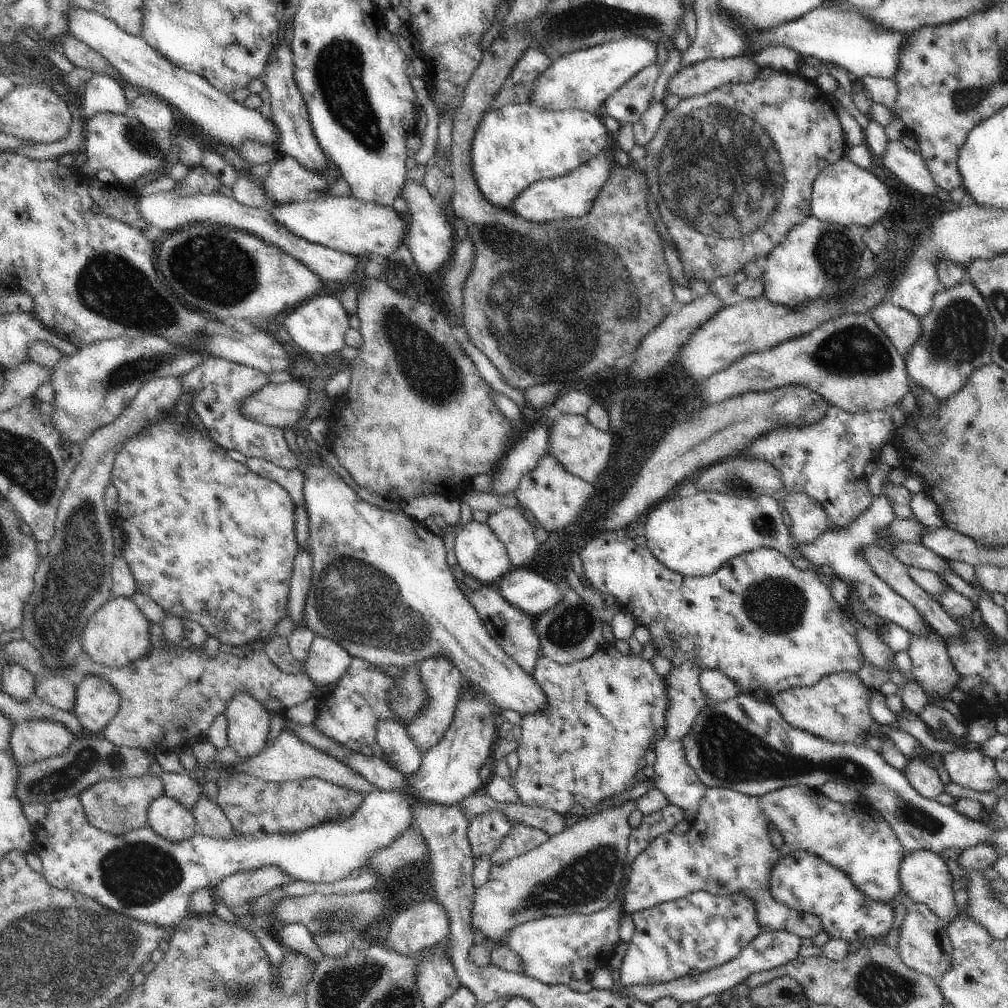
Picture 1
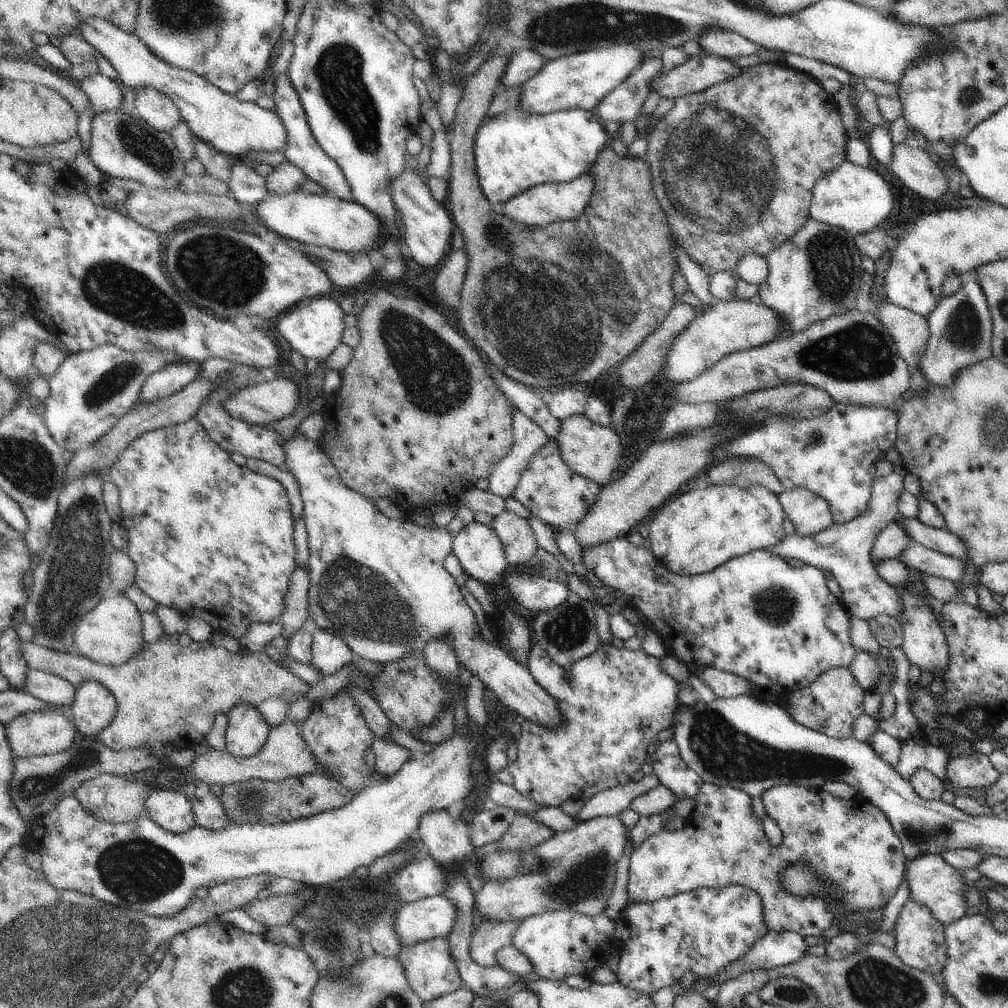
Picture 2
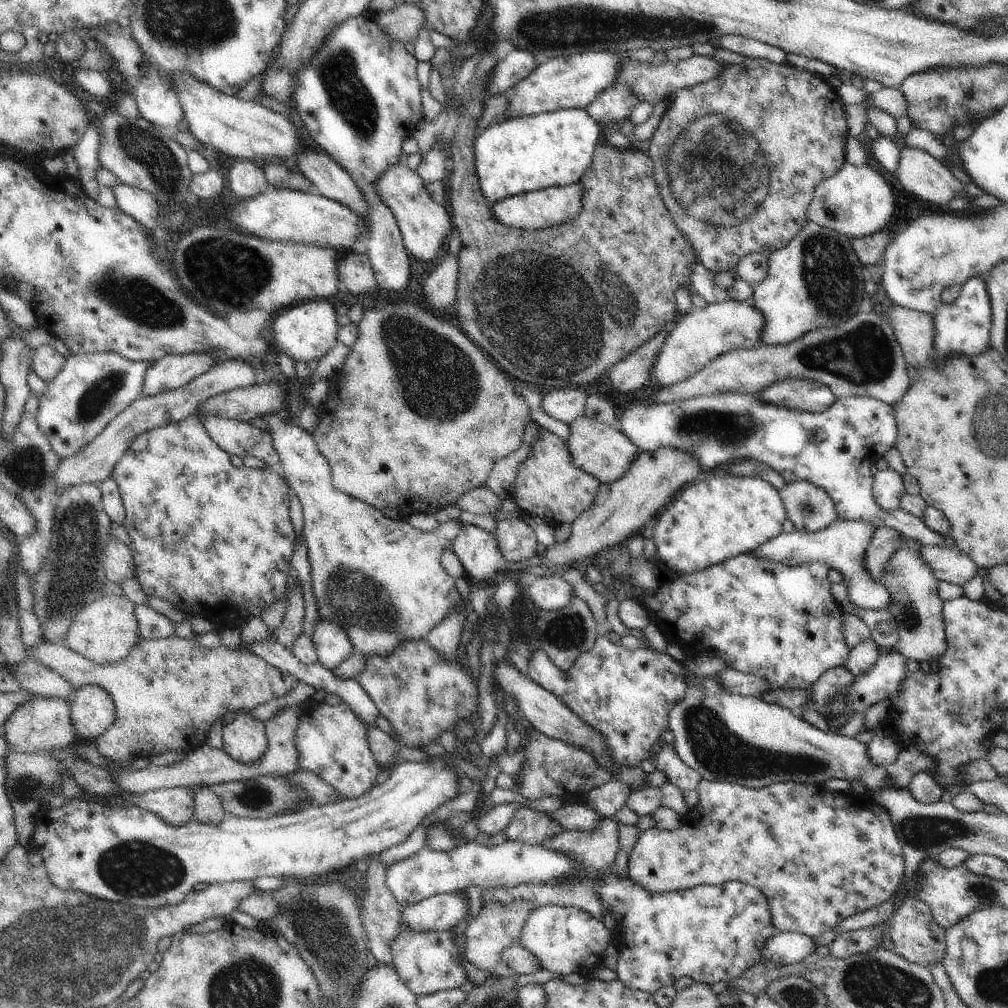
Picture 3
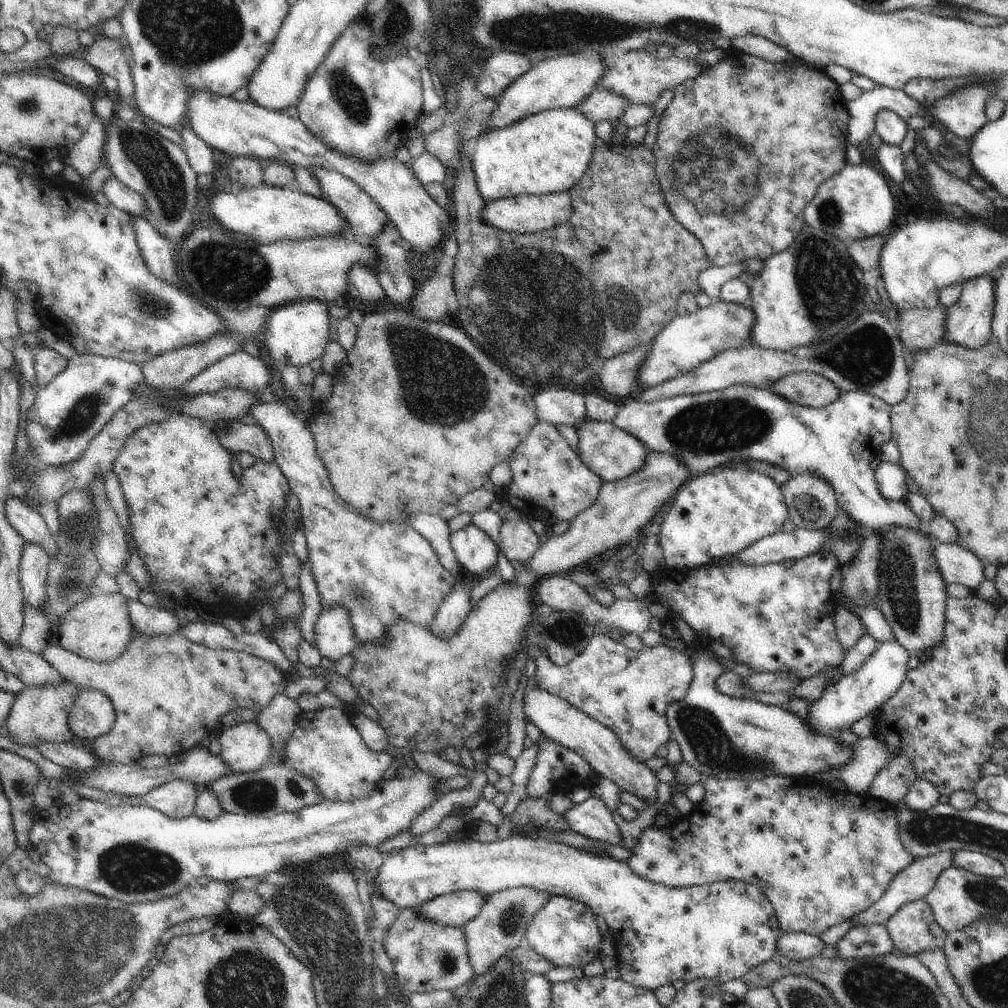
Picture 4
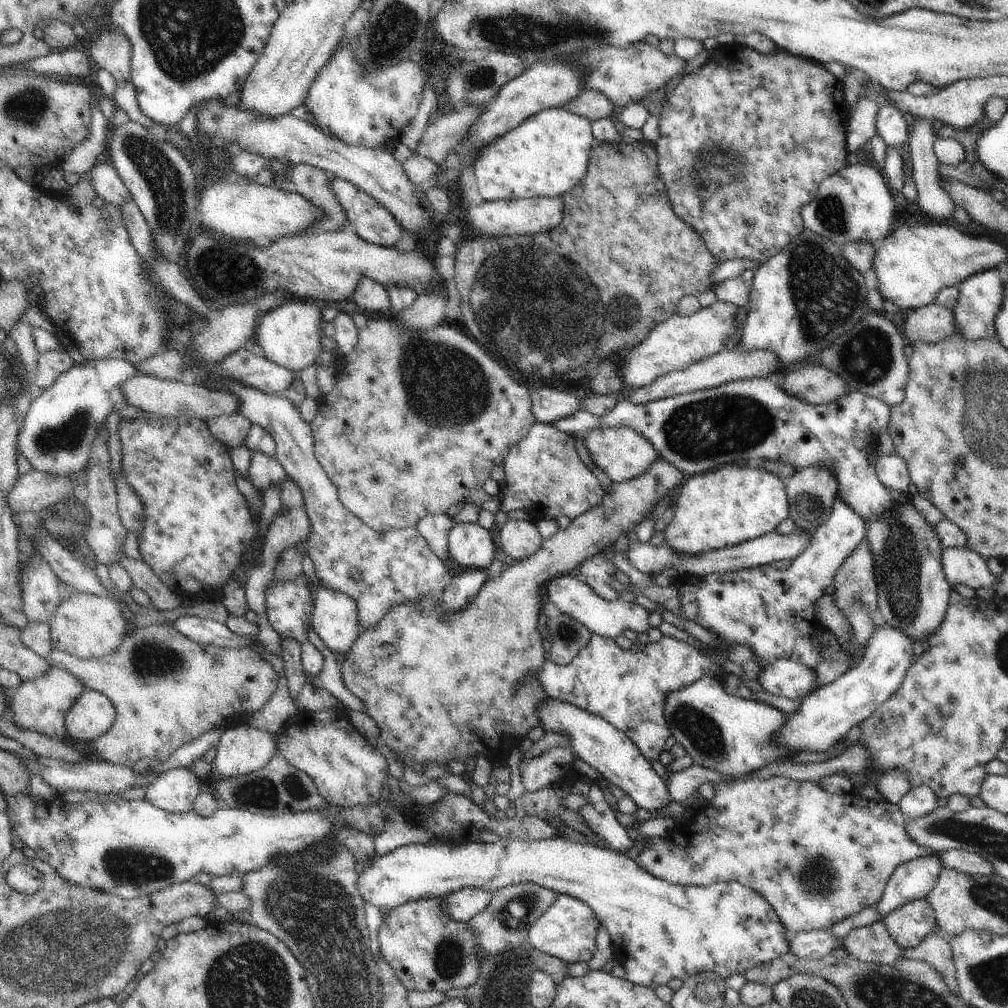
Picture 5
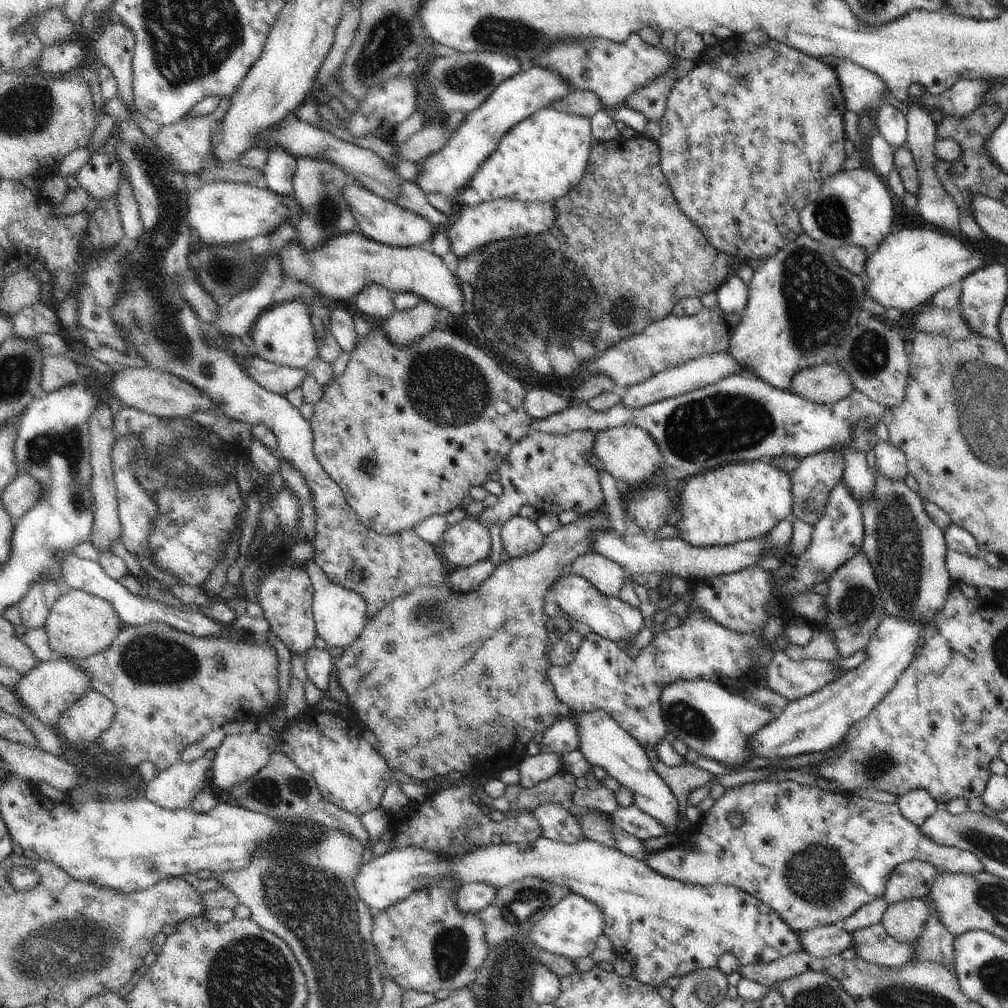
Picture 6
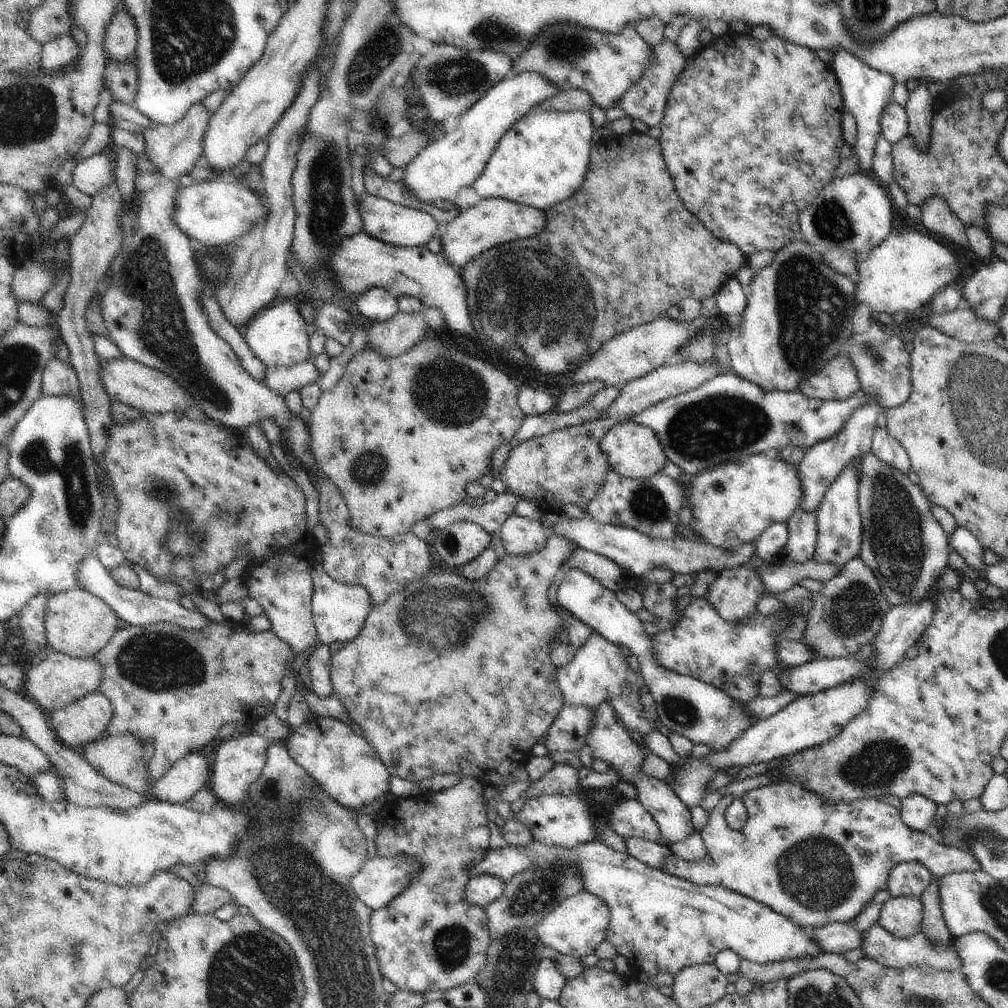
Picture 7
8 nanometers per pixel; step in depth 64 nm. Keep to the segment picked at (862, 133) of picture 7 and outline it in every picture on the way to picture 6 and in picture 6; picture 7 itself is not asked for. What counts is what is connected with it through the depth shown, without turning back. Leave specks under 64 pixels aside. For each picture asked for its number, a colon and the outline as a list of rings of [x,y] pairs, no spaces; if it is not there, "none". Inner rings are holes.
6: [[[837,60],[833,70],[837,72],[841,84],[845,108],[855,112],[857,116],[863,116],[869,110],[877,114],[879,94],[887,88],[881,76],[875,76],[865,68],[851,64],[851,60]]]

